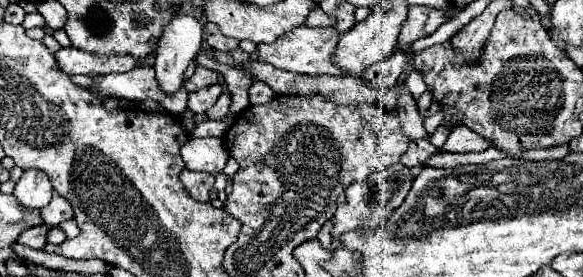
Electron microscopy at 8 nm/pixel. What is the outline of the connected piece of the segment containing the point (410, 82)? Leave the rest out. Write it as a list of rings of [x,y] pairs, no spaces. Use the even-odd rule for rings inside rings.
[[[411,69],[411,71],[407,73],[407,77],[405,77],[405,87],[411,91],[411,95],[413,95],[415,99],[421,97],[421,93],[425,91],[425,81],[421,81],[421,75],[417,73],[417,69]]]

